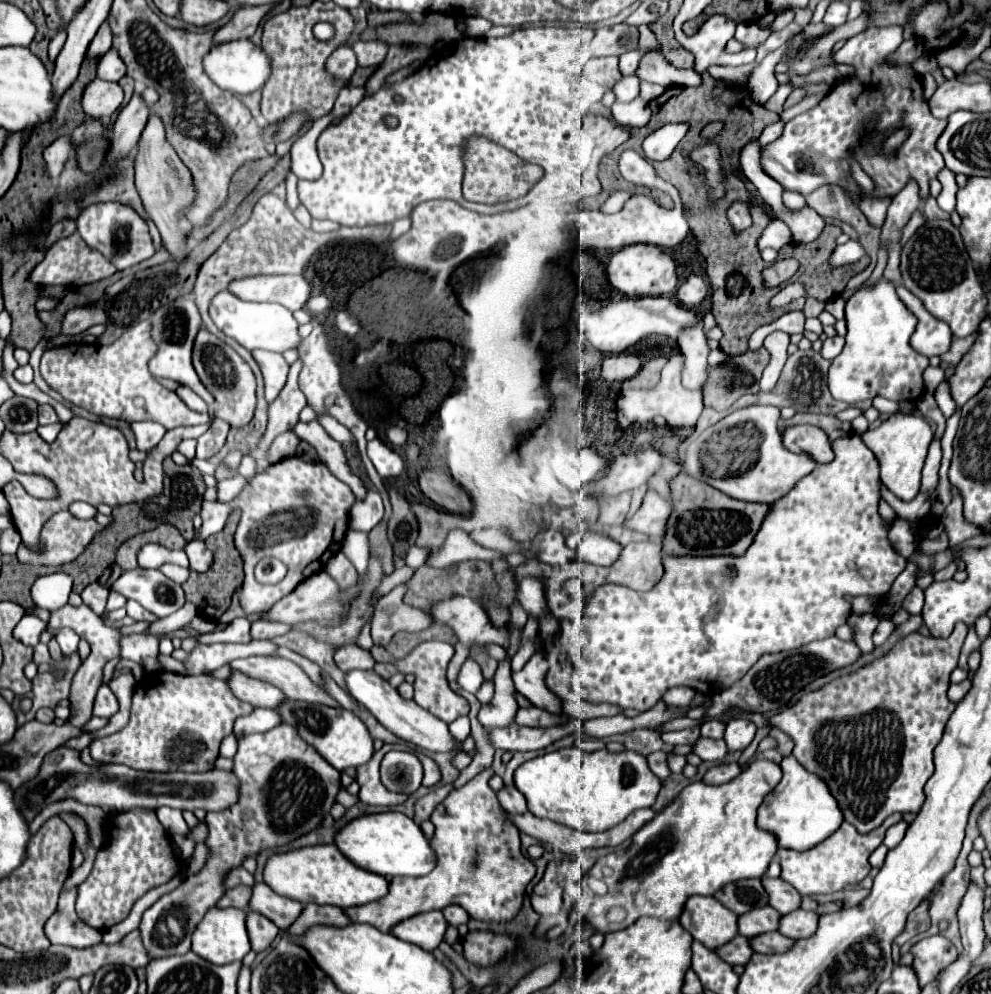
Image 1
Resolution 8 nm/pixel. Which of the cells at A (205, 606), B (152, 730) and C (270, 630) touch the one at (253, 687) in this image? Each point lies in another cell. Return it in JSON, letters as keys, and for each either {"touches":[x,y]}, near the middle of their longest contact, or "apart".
{"A":"apart","B":{"touches":[237,696]},"C":"apart"}

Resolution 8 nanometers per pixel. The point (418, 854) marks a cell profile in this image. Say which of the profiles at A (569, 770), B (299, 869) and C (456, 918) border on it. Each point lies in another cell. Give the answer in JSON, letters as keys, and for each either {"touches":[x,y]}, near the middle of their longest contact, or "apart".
{"A":"apart","B":{"touches":[359,866]},"C":"apart"}

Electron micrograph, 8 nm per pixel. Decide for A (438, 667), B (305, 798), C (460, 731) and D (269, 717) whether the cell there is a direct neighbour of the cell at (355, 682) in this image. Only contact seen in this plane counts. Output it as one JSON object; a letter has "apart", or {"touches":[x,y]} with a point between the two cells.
{"A":{"touches":[430,712]},"B":"apart","C":{"touches":[451,735]},"D":"apart"}

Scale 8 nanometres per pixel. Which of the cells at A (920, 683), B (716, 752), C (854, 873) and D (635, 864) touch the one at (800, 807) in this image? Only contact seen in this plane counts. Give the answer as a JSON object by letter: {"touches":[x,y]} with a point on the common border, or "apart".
{"A":{"touches":[825,784]},"B":"apart","C":{"touches":[815,845]},"D":{"touches":[759,807]}}

